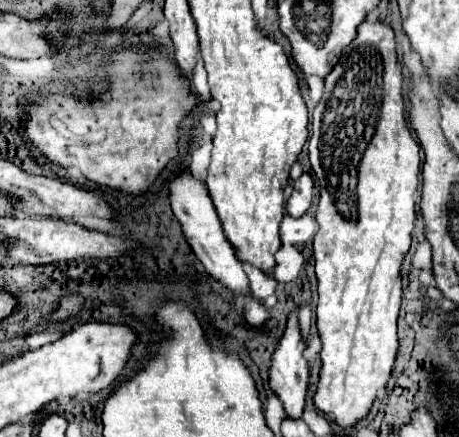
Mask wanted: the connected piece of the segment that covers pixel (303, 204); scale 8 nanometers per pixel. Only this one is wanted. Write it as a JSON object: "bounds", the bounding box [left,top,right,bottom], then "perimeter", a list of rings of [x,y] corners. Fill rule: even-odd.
{"bounds":[287,173,313,217],"perimeter":[[[303,173],[295,183],[293,183],[293,193],[289,197],[289,203],[287,203],[287,211],[291,217],[301,217],[305,215],[305,211],[309,209],[311,205],[311,199],[313,199],[313,179]]]}

